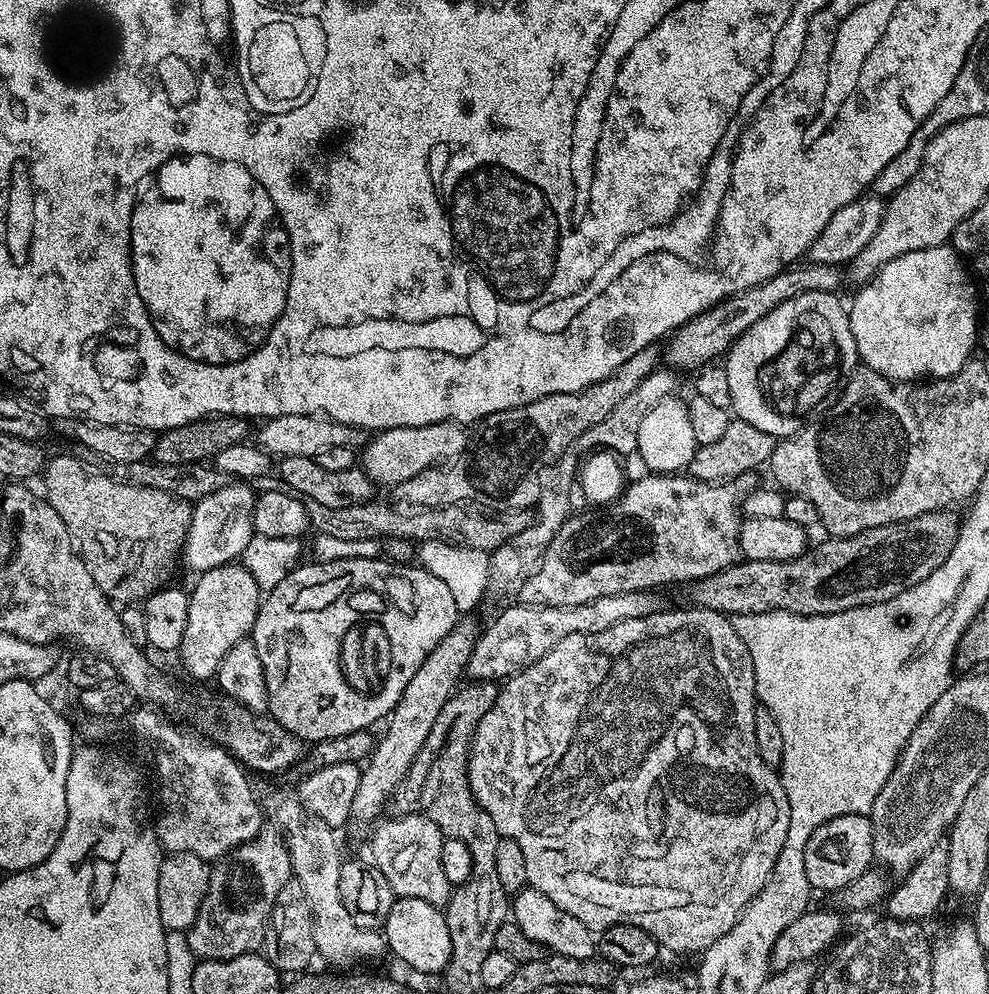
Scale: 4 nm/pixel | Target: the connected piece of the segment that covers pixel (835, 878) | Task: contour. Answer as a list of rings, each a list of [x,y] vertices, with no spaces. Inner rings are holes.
[[[867,815],[839,816],[830,818],[806,842],[806,876],[810,878],[813,889],[825,888],[828,894],[842,886],[854,882],[874,864],[874,834],[872,821]]]

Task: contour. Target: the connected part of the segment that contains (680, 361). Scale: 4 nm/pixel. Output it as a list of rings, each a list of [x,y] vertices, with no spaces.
[[[786,272],[776,275],[758,286],[750,287],[739,292],[736,296],[728,297],[704,314],[696,316],[684,327],[679,329],[670,339],[670,346],[666,348],[667,363],[675,369],[692,368],[705,365],[708,359],[725,351],[740,333],[745,332],[754,322],[760,321],[770,310],[776,309],[782,302],[790,297],[791,287]]]

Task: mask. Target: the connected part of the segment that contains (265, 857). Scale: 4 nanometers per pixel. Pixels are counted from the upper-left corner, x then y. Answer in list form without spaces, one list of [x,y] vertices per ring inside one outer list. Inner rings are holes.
[[[261,834],[255,841],[245,847],[237,848],[227,857],[226,863],[216,862],[211,865],[208,874],[208,893],[198,910],[196,923],[188,929],[188,945],[200,960],[229,960],[247,952],[260,952],[264,942],[264,926],[268,923],[268,915],[274,906],[274,898],[278,898],[278,890],[292,876],[292,867],[288,862],[288,850],[279,835]]]

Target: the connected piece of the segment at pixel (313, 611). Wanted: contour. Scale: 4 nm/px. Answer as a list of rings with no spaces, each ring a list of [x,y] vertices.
[[[350,558],[349,560],[331,560],[325,564],[319,562],[301,563],[274,590],[263,597],[260,605],[260,613],[256,615],[256,621],[252,627],[251,639],[258,652],[258,659],[262,662],[262,670],[266,680],[266,694],[268,695],[267,715],[271,716],[290,734],[294,734],[305,742],[319,742],[338,738],[350,734],[354,730],[363,728],[371,729],[385,719],[391,713],[392,708],[402,698],[402,690],[406,690],[406,682],[414,678],[414,670],[422,666],[426,654],[434,650],[450,634],[450,630],[456,624],[458,611],[455,606],[454,597],[450,594],[449,587],[441,582],[434,574],[428,573],[424,567],[409,566],[404,562],[393,563],[388,558]]]

